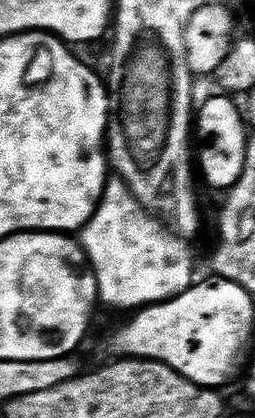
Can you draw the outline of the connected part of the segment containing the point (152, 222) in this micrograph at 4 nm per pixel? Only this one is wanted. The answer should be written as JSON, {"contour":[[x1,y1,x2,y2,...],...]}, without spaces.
{"contour":[[108,177,103,201,95,209,91,221,81,231,81,245,91,262,99,285,99,302,112,306,115,310,131,310,130,312,153,306,157,302,167,302,191,289,196,281,195,258,186,246,188,243,172,233,158,217,149,214,137,195,135,196,135,192,132,187,126,186,122,178]]}

